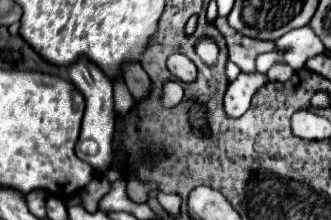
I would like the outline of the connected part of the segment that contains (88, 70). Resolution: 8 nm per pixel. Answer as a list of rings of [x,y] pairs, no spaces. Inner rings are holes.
[[[78,60],[76,64],[72,64],[72,68],[68,68],[70,74],[70,82],[80,90],[80,94],[86,100],[86,112],[82,118],[82,130],[80,130],[80,138],[76,142],[76,156],[84,162],[88,162],[96,172],[104,174],[108,170],[108,166],[112,164],[114,156],[114,148],[112,148],[112,140],[114,140],[114,130],[116,130],[116,122],[114,122],[114,100],[112,100],[112,82],[102,74],[102,70],[98,70],[98,66],[94,66],[88,60]]]

